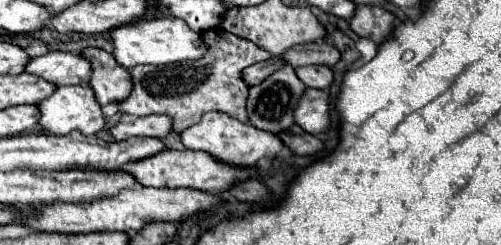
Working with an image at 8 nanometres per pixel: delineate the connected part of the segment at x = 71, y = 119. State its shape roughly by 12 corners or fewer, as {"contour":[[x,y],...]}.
{"contour":[[87,84],[59,86],[39,104],[53,136],[95,136],[105,116]]}

